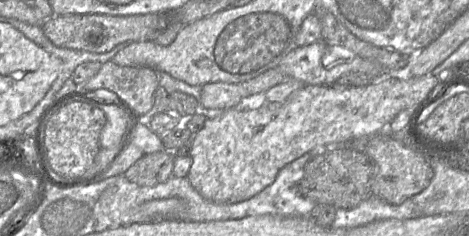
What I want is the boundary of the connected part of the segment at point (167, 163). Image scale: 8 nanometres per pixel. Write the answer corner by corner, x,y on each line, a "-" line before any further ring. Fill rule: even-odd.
169,151
144,155
136,161
124,176
139,186
153,187
173,176
174,156

